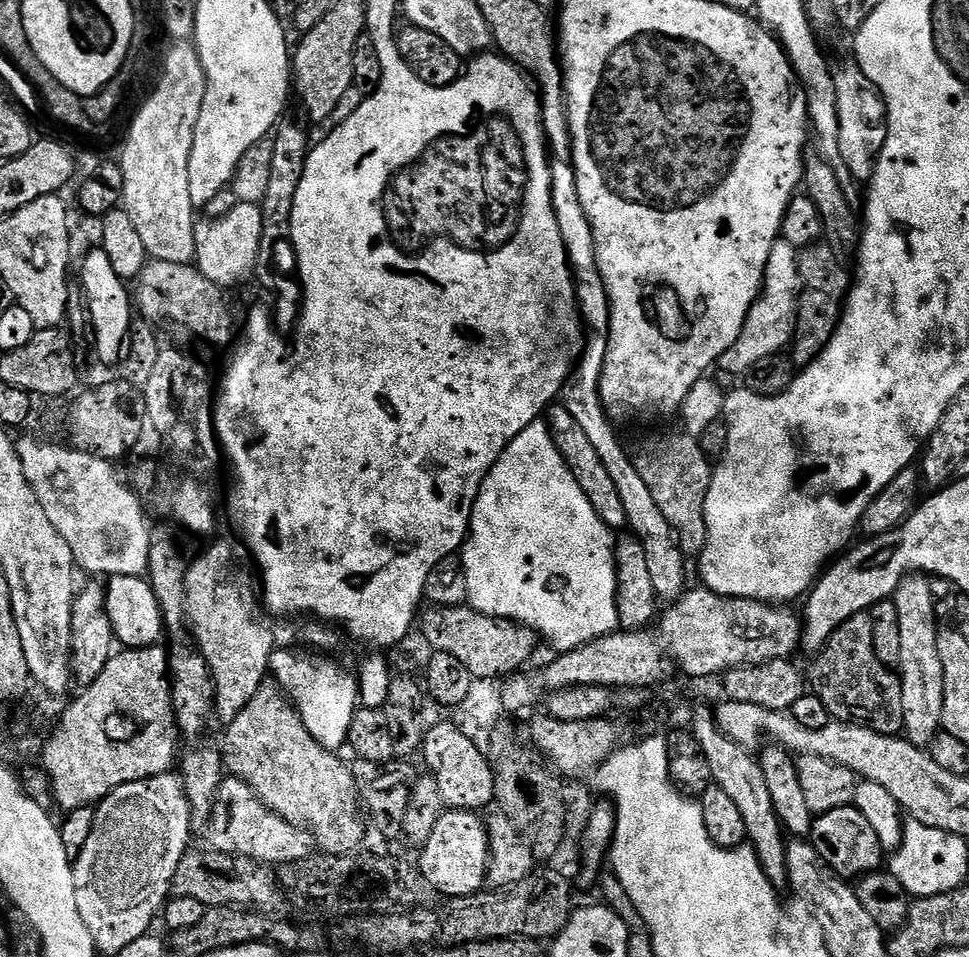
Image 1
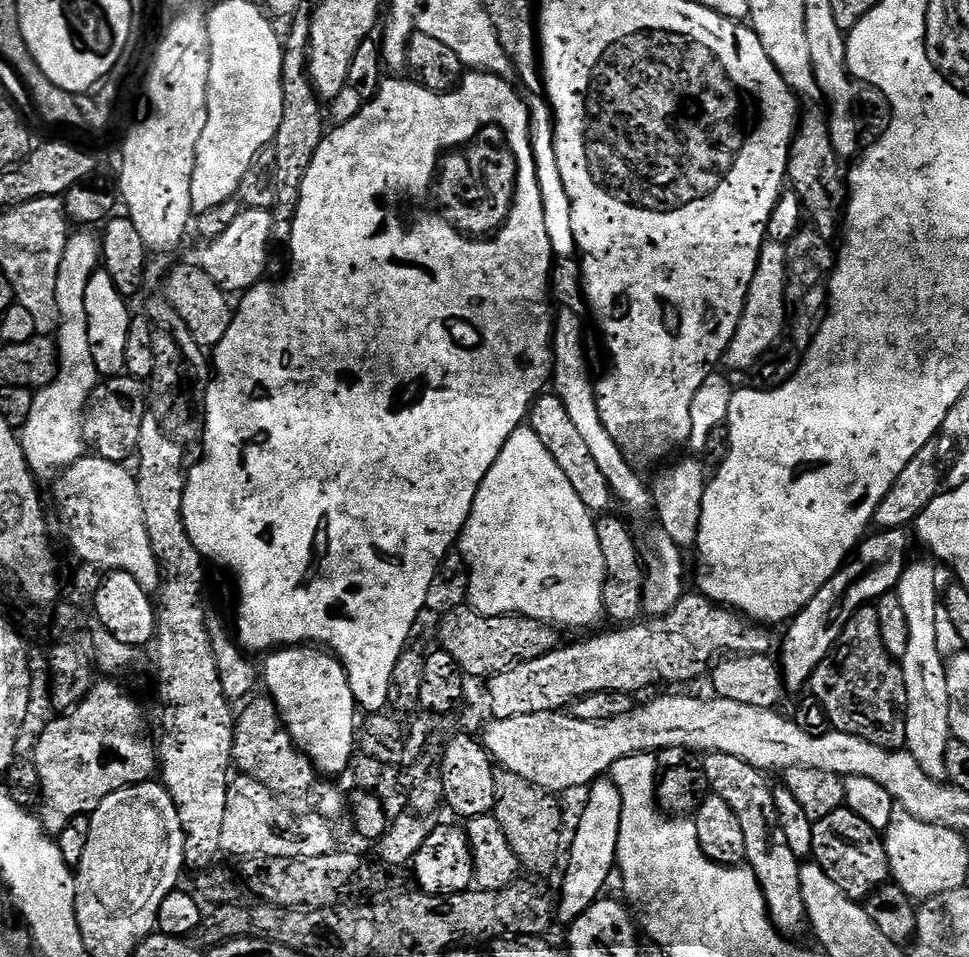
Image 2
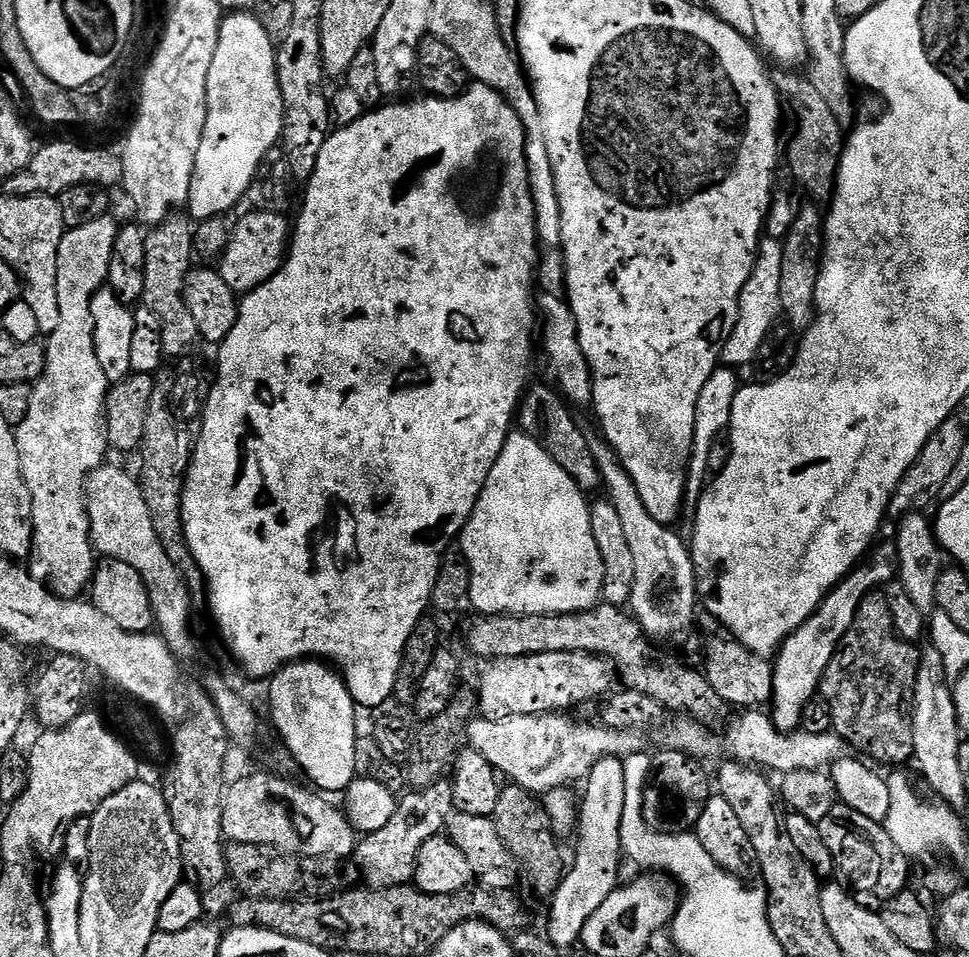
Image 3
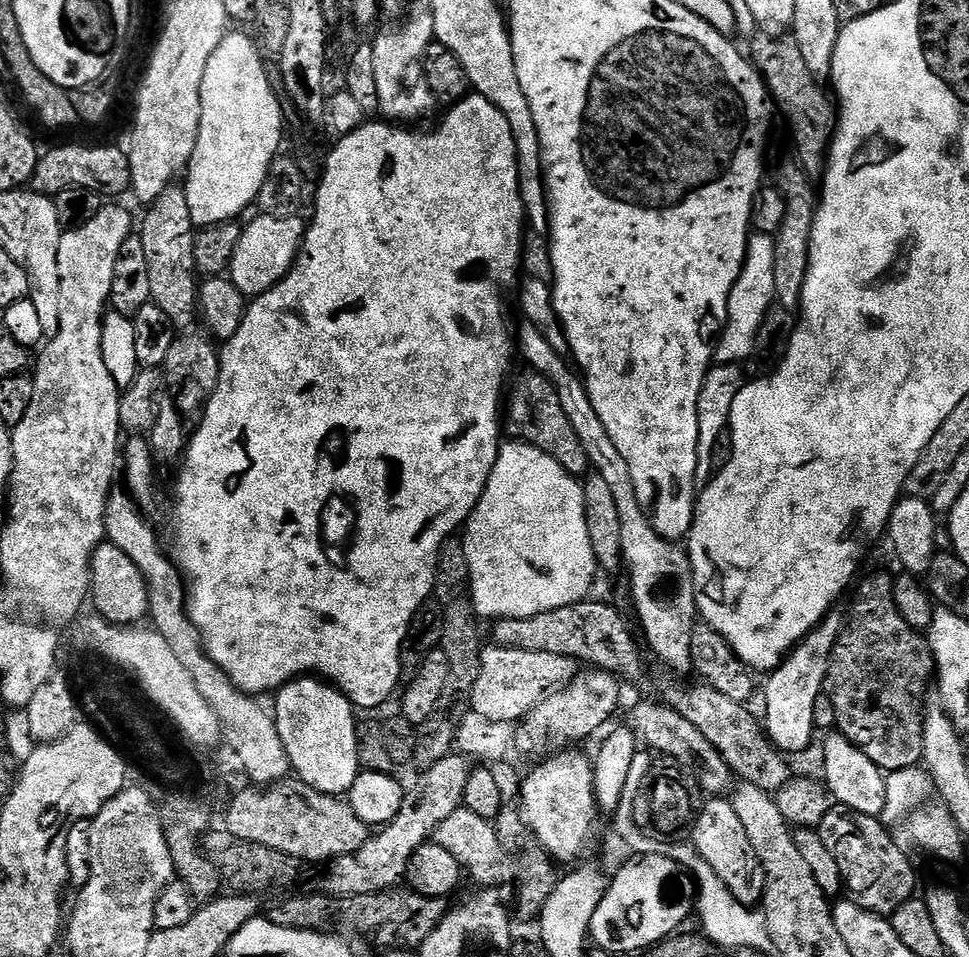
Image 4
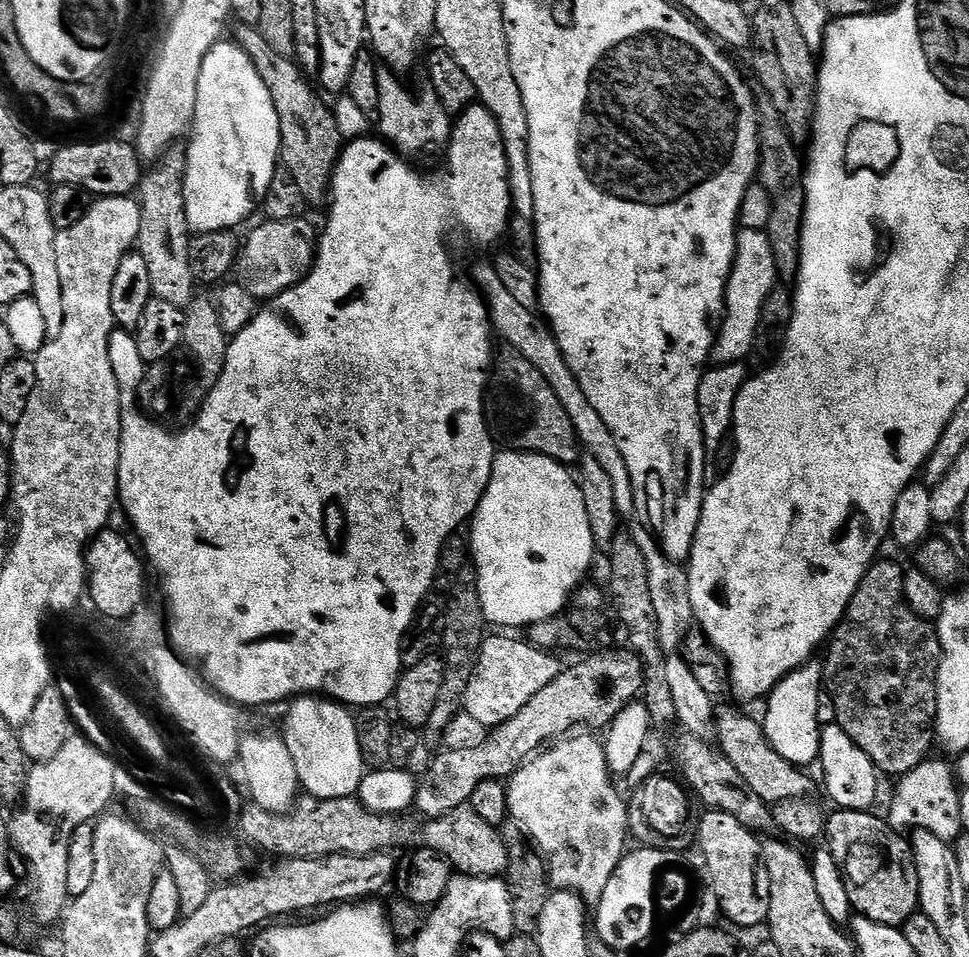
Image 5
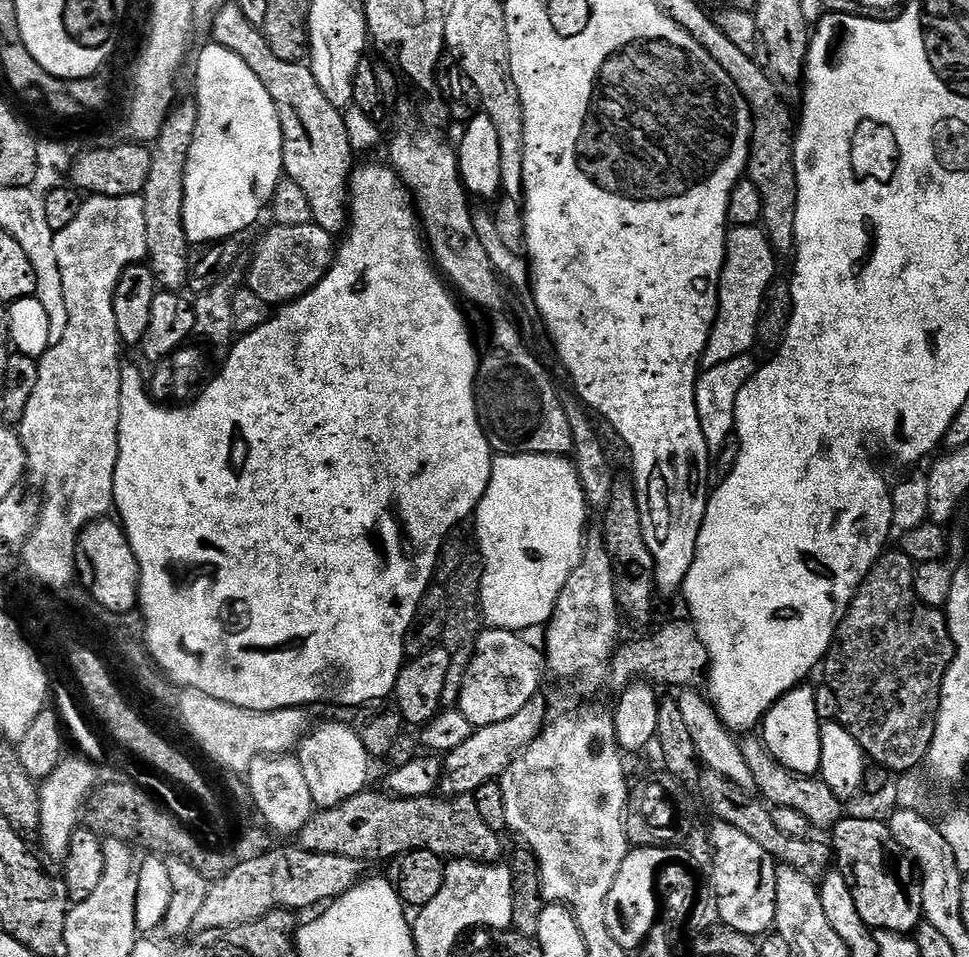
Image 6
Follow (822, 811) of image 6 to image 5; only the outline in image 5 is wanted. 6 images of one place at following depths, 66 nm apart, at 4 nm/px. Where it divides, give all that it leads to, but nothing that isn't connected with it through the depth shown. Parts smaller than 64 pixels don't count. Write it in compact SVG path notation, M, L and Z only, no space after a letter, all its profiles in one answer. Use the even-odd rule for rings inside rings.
M716 708L716 735L715 743L724 757L734 765L734 770L746 778L746 786L758 794L769 806L778 802L790 802L807 797L812 788L812 780L803 776L797 765L786 762L778 750L772 748L772 743L766 738L763 723L752 716L739 716L732 708Z

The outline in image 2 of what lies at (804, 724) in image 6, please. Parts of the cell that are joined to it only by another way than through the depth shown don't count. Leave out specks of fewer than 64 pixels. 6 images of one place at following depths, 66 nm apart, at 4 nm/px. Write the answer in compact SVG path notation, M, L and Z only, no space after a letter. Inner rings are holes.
M880 530L875 534L861 543L848 563L838 570L838 574L834 574L834 578L830 578L830 582L826 582L826 586L822 586L822 590L818 590L818 594L814 594L814 598L810 598L808 605L787 625L788 633L778 655L785 689L800 688L803 684L805 687L816 667L832 652L853 614L895 589L898 566L906 560L904 547L908 540L900 530Z

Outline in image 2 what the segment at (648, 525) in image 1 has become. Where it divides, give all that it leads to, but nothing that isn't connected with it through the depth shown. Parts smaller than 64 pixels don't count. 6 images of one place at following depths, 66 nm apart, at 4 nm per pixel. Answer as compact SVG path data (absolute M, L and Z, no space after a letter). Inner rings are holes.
M560 308L557 311L553 325L552 354L553 354L553 379L554 394L559 397L562 406L570 413L579 436L586 441L586 447L594 462L598 462L602 474L606 474L606 482L610 482L613 497L620 500L632 512L649 512L654 508L653 489L639 476L632 461L624 456L623 450L610 438L606 426L602 426L602 418L598 414L596 401L596 376L592 374L592 366L582 340L582 316L577 312Z

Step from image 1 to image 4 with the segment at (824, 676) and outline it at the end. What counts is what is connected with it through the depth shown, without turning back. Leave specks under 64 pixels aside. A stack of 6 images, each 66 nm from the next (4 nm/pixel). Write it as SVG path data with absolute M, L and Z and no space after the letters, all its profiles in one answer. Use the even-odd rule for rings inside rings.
M876 572L862 580L860 589L859 584L855 589L852 609L846 612L844 628L830 654L824 692L830 702L834 702L838 732L887 774L915 768L924 759L924 713L929 699L928 683L933 683L936 662L927 635L919 628L912 628L910 622L898 614L893 577Z

